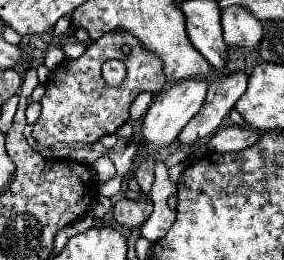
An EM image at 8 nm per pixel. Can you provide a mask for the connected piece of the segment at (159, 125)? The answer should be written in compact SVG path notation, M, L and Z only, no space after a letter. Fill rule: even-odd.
M190 78L190 80L176 82L174 86L164 88L160 94L154 96L154 102L148 108L148 112L144 116L144 124L142 124L142 140L146 142L148 154L158 152L160 148L168 146L172 140L178 138L182 128L196 116L196 112L204 104L206 90L208 90L208 82L204 78Z

